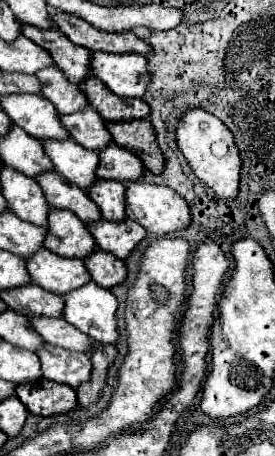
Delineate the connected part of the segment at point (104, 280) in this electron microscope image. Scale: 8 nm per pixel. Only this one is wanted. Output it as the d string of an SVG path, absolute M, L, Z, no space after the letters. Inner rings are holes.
M99 248L89 258L85 258L85 266L87 266L93 282L97 282L101 288L111 290L113 286L125 282L125 278L127 278L127 264Z

